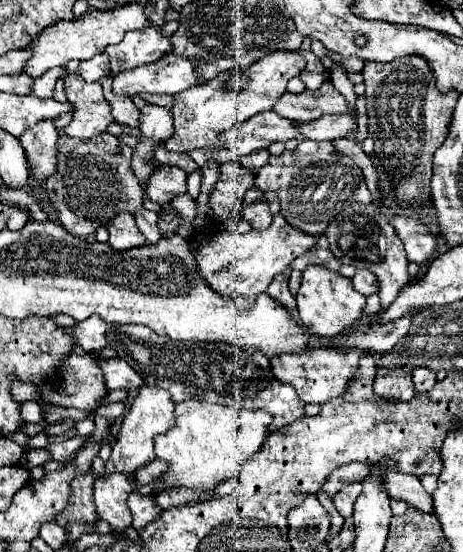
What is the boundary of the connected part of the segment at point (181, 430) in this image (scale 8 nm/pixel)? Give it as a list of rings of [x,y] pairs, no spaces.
[[[201,399],[179,403],[175,413],[175,427],[155,437],[157,457],[169,463],[169,473],[163,483],[149,487],[149,495],[157,495],[167,487],[213,489],[219,483],[237,477],[243,461],[251,459],[263,447],[273,423],[271,415],[263,409],[237,409]]]

